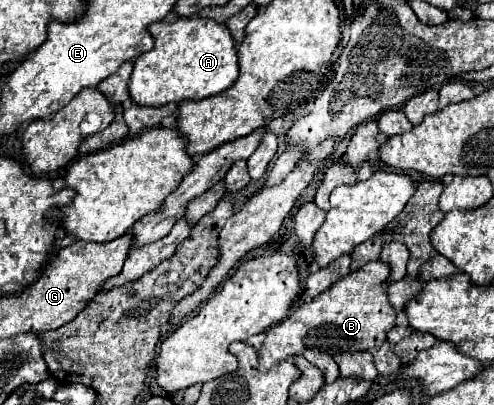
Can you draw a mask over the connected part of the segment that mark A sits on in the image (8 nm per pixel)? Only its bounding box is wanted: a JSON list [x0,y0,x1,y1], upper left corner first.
[129,16,239,106]

